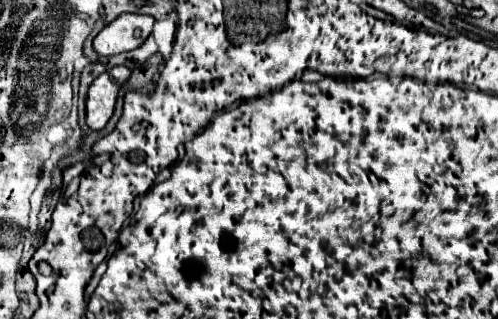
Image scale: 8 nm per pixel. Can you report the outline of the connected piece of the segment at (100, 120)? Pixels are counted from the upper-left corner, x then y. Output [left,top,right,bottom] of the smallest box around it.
[86,66,132,130]

